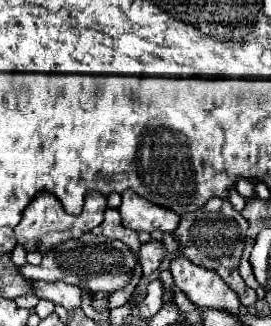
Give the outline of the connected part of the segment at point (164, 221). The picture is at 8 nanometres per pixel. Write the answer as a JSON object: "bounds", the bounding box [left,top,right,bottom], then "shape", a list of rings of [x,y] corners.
{"bounds":[118,192,180,232],"shape":[[[134,192],[122,194],[122,206],[118,210],[122,216],[122,226],[136,232],[174,232],[180,220],[176,212],[156,206]]]}

